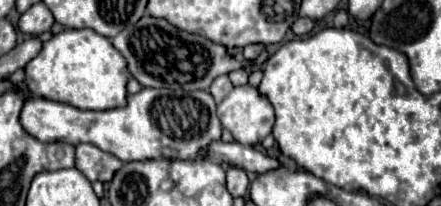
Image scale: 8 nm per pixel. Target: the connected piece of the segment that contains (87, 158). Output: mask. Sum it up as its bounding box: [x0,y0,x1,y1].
[76,143,122,183]

